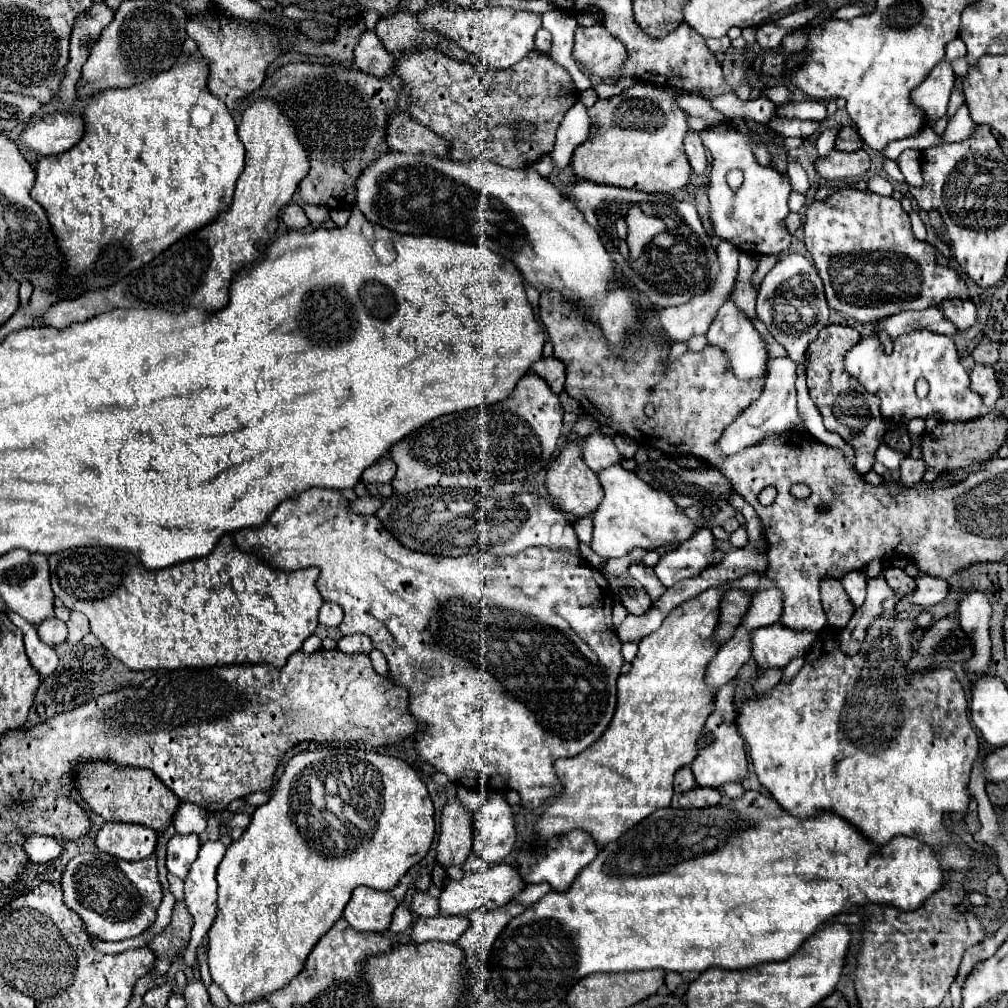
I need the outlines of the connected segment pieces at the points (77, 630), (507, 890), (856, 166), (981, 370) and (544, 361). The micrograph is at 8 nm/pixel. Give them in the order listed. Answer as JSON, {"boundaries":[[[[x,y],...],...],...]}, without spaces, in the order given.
{"boundaries":[[[[72,611],[70,613],[70,619],[68,619],[68,641],[70,643],[78,643],[90,629],[88,629],[88,619],[78,613],[78,611]]],[[[506,863],[488,867],[488,869],[470,871],[470,873],[464,873],[464,877],[460,881],[448,881],[444,885],[442,895],[438,899],[440,901],[440,913],[442,915],[468,915],[480,907],[498,909],[498,907],[506,905],[506,901],[516,897],[522,891],[522,887],[524,887],[524,881],[522,881],[520,873]]],[[[832,149],[828,157],[816,161],[816,169],[824,179],[846,179],[864,175],[870,169],[870,155],[860,149],[854,153],[842,153]]],[[[976,365],[972,371],[970,371],[970,389],[976,391],[984,405],[988,409],[994,409],[998,397],[1000,397],[1000,387],[998,387],[998,381],[996,381],[996,373],[990,365]]],[[[540,357],[532,365],[532,373],[546,379],[546,383],[550,385],[550,389],[556,395],[560,395],[564,391],[564,379],[566,379],[564,377],[564,365],[556,357]]]]}

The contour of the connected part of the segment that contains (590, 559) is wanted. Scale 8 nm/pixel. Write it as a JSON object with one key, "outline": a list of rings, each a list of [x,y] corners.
{"outline":[[[580,543],[580,555],[582,555],[582,559],[588,563],[588,565],[592,565],[594,569],[604,569],[604,557],[600,557],[598,553],[594,553],[588,545],[584,545],[584,543]]]}

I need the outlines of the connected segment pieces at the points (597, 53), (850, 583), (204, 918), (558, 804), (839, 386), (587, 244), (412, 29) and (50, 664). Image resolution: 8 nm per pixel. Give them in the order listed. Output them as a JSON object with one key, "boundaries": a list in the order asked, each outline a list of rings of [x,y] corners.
{"boundaries":[[[[602,25],[578,27],[574,33],[574,59],[592,75],[614,81],[626,49]]],[[[864,571],[846,573],[842,583],[844,583],[844,589],[846,589],[850,601],[856,607],[860,607],[864,603],[864,597],[866,597],[866,575],[864,575]]],[[[206,841],[200,845],[200,853],[198,859],[192,863],[188,877],[184,879],[184,893],[186,893],[186,907],[194,917],[194,927],[190,933],[190,941],[188,941],[187,949],[184,953],[185,964],[193,970],[195,979],[201,980],[199,969],[196,965],[196,949],[204,941],[214,917],[216,917],[216,867],[220,865],[222,857],[226,853],[226,847],[220,841]]],[[[742,579],[706,589],[702,595],[678,605],[678,609],[672,609],[666,621],[660,625],[660,629],[646,635],[638,643],[638,655],[632,661],[630,671],[618,677],[618,705],[606,733],[586,751],[568,759],[558,759],[554,763],[554,771],[560,783],[564,785],[564,791],[536,819],[534,823],[536,841],[546,843],[550,839],[566,835],[568,831],[582,829],[596,841],[598,847],[602,847],[618,839],[622,833],[626,833],[626,829],[638,825],[638,821],[654,813],[654,809],[670,805],[674,793],[672,789],[674,773],[680,767],[686,767],[694,761],[698,735],[702,731],[702,725],[706,723],[706,717],[712,713],[714,707],[714,693],[704,685],[704,671],[718,649],[714,647],[712,637],[714,637],[714,627],[718,623],[720,597],[724,587],[728,585],[746,589]]],[[[826,325],[822,333],[818,333],[816,341],[808,345],[810,365],[806,369],[806,381],[810,399],[816,403],[820,415],[824,417],[826,429],[838,433],[846,443],[856,449],[856,469],[864,475],[872,469],[874,451],[886,435],[886,425],[880,415],[878,399],[858,387],[844,369],[844,353],[854,347],[856,341],[860,341],[860,333],[856,329],[848,325]]],[[[388,151],[380,159],[372,161],[364,173],[360,173],[356,181],[356,203],[352,209],[362,211],[362,215],[374,223],[382,225],[396,233],[410,233],[410,235],[438,235],[446,239],[454,239],[460,243],[472,243],[492,249],[498,255],[510,259],[524,275],[524,279],[538,291],[556,291],[566,301],[578,299],[578,307],[582,319],[594,321],[600,325],[610,349],[620,355],[624,353],[626,345],[632,343],[636,337],[650,337],[656,343],[688,343],[694,335],[704,335],[708,325],[716,317],[716,309],[720,307],[722,299],[734,289],[736,273],[738,273],[738,255],[740,251],[730,245],[728,241],[720,241],[716,247],[718,259],[722,265],[720,275],[714,279],[710,291],[702,297],[694,297],[684,305],[666,307],[666,309],[642,309],[634,303],[630,289],[626,289],[616,279],[614,261],[610,259],[608,251],[604,249],[598,233],[590,227],[582,213],[566,201],[566,197],[556,189],[548,179],[540,177],[532,167],[522,169],[508,169],[496,165],[492,161],[452,161],[434,155],[410,155]]],[[[400,11],[392,17],[382,17],[374,31],[390,53],[404,51],[412,45],[432,45],[458,61],[466,61],[468,55],[466,51],[462,53],[462,49],[448,37],[436,31],[428,31],[412,11]]],[[[12,611],[7,612],[10,621],[20,627],[24,631],[24,645],[26,645],[26,655],[32,663],[32,667],[40,673],[42,679],[50,677],[50,673],[54,673],[56,665],[58,665],[58,655],[54,651],[54,647],[46,645],[44,641],[40,641],[38,633],[36,633],[36,625],[28,623],[26,619],[22,619],[18,613]]]]}

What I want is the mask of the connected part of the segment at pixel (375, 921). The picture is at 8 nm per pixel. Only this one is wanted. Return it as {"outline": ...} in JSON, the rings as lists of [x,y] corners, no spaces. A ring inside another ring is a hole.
{"outline":[[[422,865],[410,869],[410,873],[388,891],[376,891],[372,887],[356,887],[352,897],[344,909],[344,919],[356,931],[386,931],[390,927],[390,919],[394,909],[402,903],[406,891],[422,873]]]}

